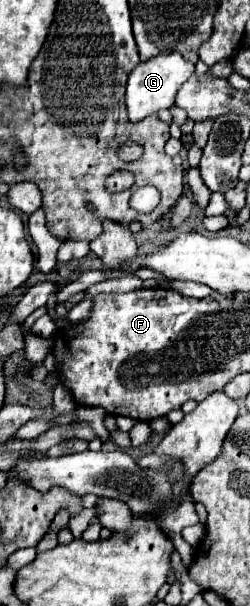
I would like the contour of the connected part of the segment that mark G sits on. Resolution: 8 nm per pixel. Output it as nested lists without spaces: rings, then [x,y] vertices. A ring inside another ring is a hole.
[[[180,52],[170,54],[158,54],[152,56],[152,60],[140,62],[128,76],[128,88],[126,88],[126,106],[128,106],[128,118],[130,122],[144,120],[146,116],[170,108],[174,104],[174,96],[182,82],[186,82],[194,74],[194,64],[186,60]]]

